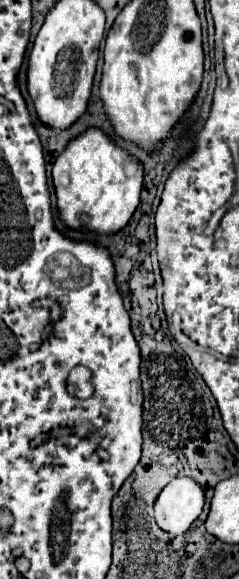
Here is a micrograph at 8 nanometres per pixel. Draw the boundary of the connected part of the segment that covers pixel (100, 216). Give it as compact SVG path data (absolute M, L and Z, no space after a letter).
M88 129L62 151L54 163L52 179L58 217L68 229L114 235L128 225L140 203L142 165L100 129Z

